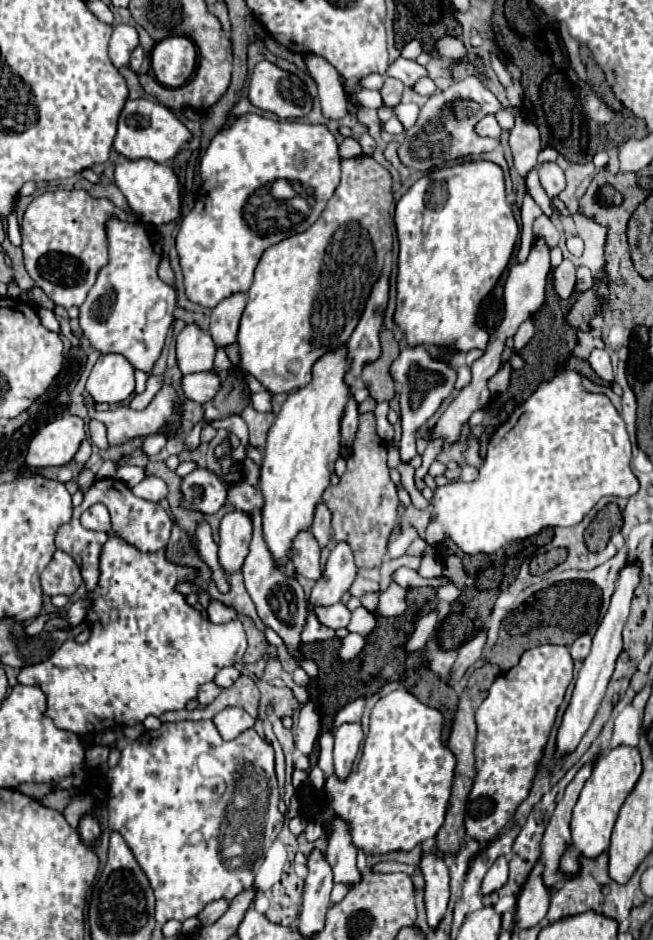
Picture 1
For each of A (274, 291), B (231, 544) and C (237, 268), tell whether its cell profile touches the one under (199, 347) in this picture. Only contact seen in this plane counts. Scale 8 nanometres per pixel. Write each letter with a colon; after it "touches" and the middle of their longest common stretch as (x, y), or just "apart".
A: apart
B: apart
C: apart

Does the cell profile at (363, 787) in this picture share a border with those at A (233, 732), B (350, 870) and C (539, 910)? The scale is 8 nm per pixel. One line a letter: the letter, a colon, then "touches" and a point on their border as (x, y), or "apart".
A: apart
B: touches (350, 829)
C: apart

